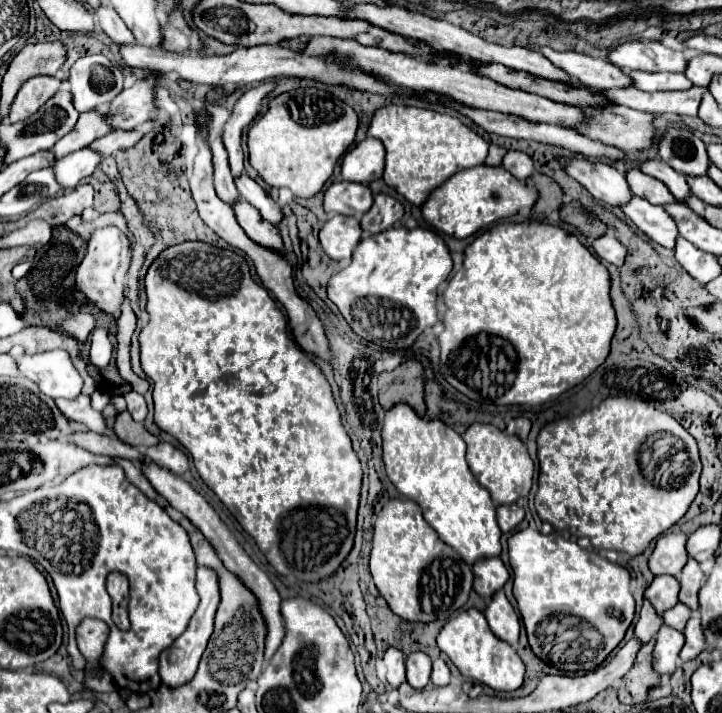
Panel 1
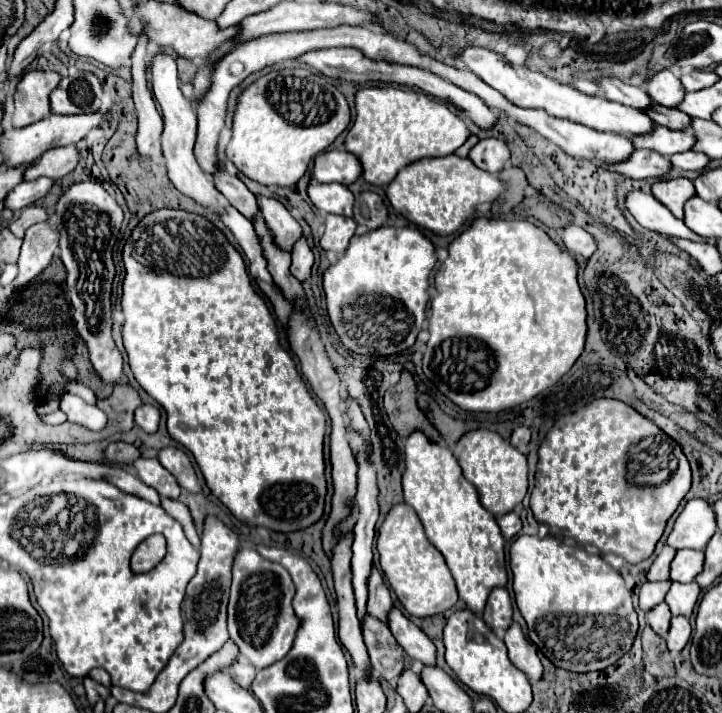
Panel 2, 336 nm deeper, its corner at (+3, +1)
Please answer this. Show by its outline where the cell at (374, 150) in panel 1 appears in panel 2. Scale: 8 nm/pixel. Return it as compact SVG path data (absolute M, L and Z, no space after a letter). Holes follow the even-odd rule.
M324 150L314 158L312 178L348 186L360 178L360 160L346 150Z

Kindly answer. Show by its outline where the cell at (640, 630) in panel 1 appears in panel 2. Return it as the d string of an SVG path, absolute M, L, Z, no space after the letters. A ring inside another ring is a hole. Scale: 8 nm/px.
M664 546L662 552L656 556L650 572L648 572L648 580L652 582L658 582L658 580L668 580L668 574L670 574L670 562L674 560L674 554L676 550L672 546Z

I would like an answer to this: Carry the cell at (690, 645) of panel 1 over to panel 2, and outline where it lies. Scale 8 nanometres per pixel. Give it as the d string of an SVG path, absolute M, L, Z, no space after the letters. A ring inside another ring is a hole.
M672 616L672 622L670 622L670 630L668 630L668 636L666 636L666 642L668 642L668 650L672 654L678 654L686 642L690 640L690 622L688 618L684 616Z

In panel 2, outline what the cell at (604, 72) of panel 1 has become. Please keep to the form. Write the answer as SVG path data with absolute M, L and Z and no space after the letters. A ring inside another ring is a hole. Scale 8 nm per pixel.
M662 70L662 72L654 74L646 82L646 90L656 104L672 106L672 108L678 106L686 94L686 90L684 90L684 86L674 70Z

